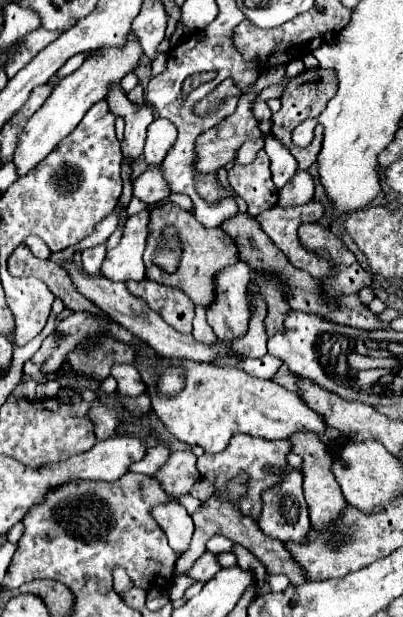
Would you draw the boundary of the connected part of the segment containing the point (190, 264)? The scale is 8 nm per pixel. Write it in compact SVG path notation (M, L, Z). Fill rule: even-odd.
M165 202L161 208L153 210L151 216L149 216L149 238L147 238L146 249L143 254L143 261L145 264L145 278L153 280L153 282L159 282L163 286L171 286L171 288L177 288L181 292L185 292L191 302L195 306L203 306L203 308L209 308L213 302L215 302L215 276L227 268L229 264L235 264L239 260L237 256L237 246L233 242L233 238L229 234L225 234L221 228L205 228L201 224L197 224L197 220L193 220L191 212L185 212L181 210L179 206L171 204L171 202ZM171 224L179 230L179 240L183 244L183 256L181 256L181 264L179 264L179 270L175 274L165 274L163 270L159 270L155 264L153 264L153 254L160 248L162 243L163 228Z

